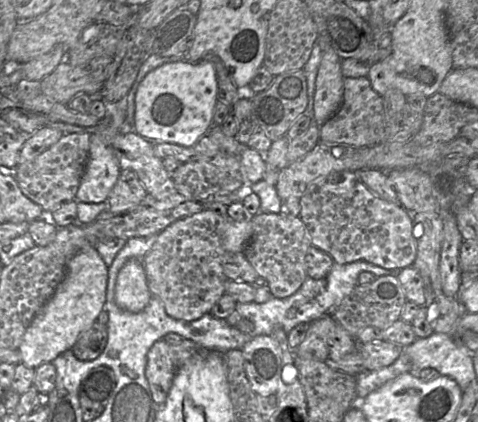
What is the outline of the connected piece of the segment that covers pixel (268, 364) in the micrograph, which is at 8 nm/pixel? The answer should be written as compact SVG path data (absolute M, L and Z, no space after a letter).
M271 335L251 337L241 349L244 370L256 395L275 396L283 391L281 349Z

